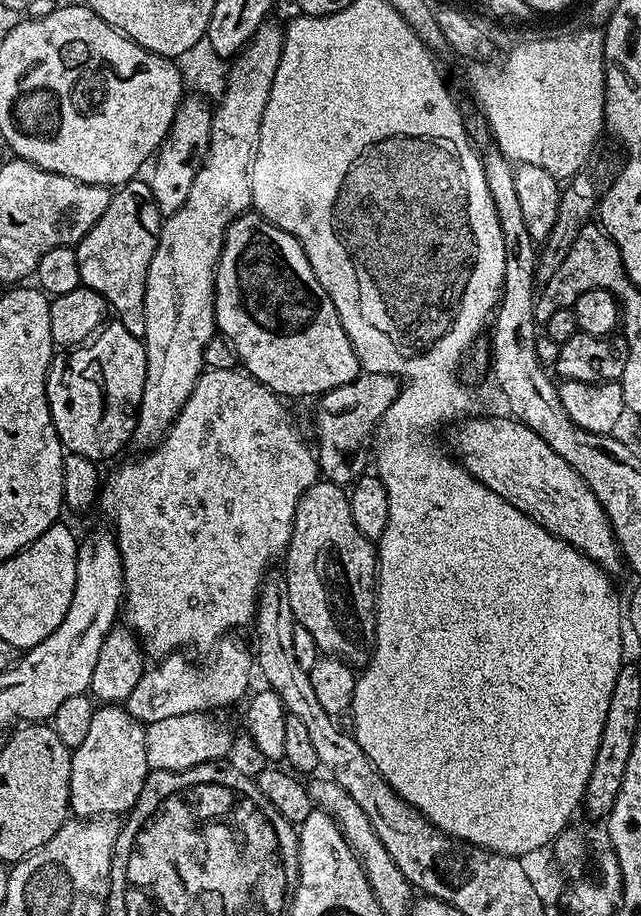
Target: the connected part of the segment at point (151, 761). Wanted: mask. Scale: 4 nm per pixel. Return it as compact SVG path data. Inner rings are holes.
M191 712L178 714L174 718L162 718L162 722L147 725L146 758L149 769L177 772L223 761L220 759L232 748L232 736L214 717L212 714Z

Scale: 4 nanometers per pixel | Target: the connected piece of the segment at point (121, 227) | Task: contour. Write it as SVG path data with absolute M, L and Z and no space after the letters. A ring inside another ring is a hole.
M137 178L113 191L106 214L102 214L102 218L98 218L98 222L94 222L92 229L75 245L81 285L102 294L114 316L116 312L118 323L139 337L143 337L146 330L144 295L161 227L162 217L148 181Z

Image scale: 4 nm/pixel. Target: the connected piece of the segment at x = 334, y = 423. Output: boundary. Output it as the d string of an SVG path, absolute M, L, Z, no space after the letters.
M361 371L359 376L354 377L350 382L346 382L346 386L338 386L319 397L318 403L320 405L316 408L316 440L320 443L320 448L318 447L318 468L323 479L330 480L333 484L348 486L365 475L367 468L364 467L367 464L369 467L370 464L368 447L372 444L372 435L375 432L377 435L386 410L390 410L390 406L398 398L401 387L401 381L395 376Z

